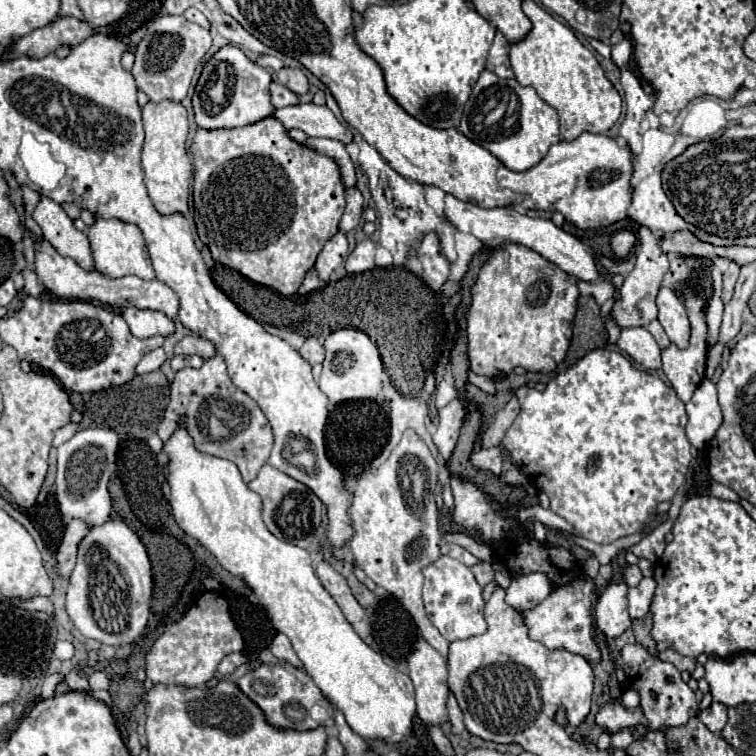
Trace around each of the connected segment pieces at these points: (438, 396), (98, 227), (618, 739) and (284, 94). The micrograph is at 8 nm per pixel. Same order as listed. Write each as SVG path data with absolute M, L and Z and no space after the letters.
M446 381L438 383L436 393L434 393L434 401L436 401L436 407L438 407L438 409L444 407L444 405L448 405L448 403L450 403L452 399L456 399L456 397L458 397L458 393L456 393L454 385L450 385L450 383L446 383Z
M96 219L96 223L92 227L88 227L88 239L94 251L94 261L96 261L96 269L108 277L126 277L126 275L136 275L140 279L154 279L154 269L142 239L142 233L136 225L118 221L118 219Z
M620 729L620 733L614 733L614 735L612 735L612 745L614 745L616 749L626 749L632 741L634 741L632 729Z
M272 83L272 85L270 85L270 93L272 93L272 105L274 105L276 109L298 103L298 95L292 93L288 87L284 87L284 85L280 85L280 83Z

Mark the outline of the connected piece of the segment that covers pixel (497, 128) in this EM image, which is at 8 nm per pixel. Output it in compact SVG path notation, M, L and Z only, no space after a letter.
M482 71L480 79L476 81L472 95L468 99L468 103L464 105L464 113L462 113L462 121L458 131L464 133L470 141L478 143L480 147L488 149L494 157L498 157L508 169L512 171L526 171L530 167L534 167L550 149L550 145L558 143L558 113L554 107L550 107L548 103L544 103L538 93L532 87L522 87L516 79L500 79L498 75L494 75L492 71Z

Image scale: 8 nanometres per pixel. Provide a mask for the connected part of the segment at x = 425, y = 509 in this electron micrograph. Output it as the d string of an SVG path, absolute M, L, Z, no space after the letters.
M408 429L392 451L386 463L378 469L366 469L356 485L354 501L350 507L354 537L350 551L354 563L390 595L394 595L402 607L412 615L422 637L448 659L448 641L428 621L422 605L422 567L440 557L442 533L438 529L438 507L434 489L438 485L438 465L430 455L426 443Z

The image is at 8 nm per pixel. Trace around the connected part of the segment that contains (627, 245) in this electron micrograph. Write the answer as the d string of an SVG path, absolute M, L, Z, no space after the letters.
M628 229L618 231L618 233L612 237L612 243L610 243L614 259L616 259L616 261L624 261L624 259L630 255L634 243L636 243L636 235L634 235L632 231L628 231Z

